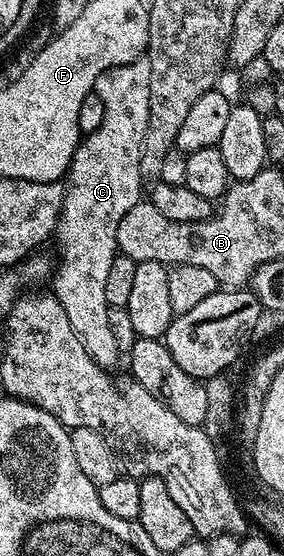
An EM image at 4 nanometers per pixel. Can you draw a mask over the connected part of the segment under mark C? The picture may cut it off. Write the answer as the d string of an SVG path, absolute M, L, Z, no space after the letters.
M147 59L140 61L132 61L126 65L120 65L114 69L101 73L97 80L96 93L99 99L103 99L103 123L99 123L99 131L88 134L77 146L72 161L69 162L69 172L67 174L67 184L65 185L65 198L63 199L63 207L61 208L61 217L57 221L57 232L55 234L55 242L57 241L58 257L55 257L55 276L52 278L51 289L52 296L59 299L59 303L63 303L63 311L67 311L67 319L71 323L71 327L75 331L75 335L79 335L79 339L83 343L83 347L89 355L91 355L95 363L99 363L102 369L112 370L112 365L119 358L119 350L115 343L115 338L111 331L111 323L107 320L110 307L106 298L106 280L110 274L111 263L113 257L119 253L117 248L117 232L119 231L119 219L123 219L123 215L127 215L127 211L131 211L131 207L135 207L135 203L142 200L141 185L143 186L143 178L141 175L141 152L143 151L143 135L147 135L147 115L149 114L149 100L151 99L151 63Z

